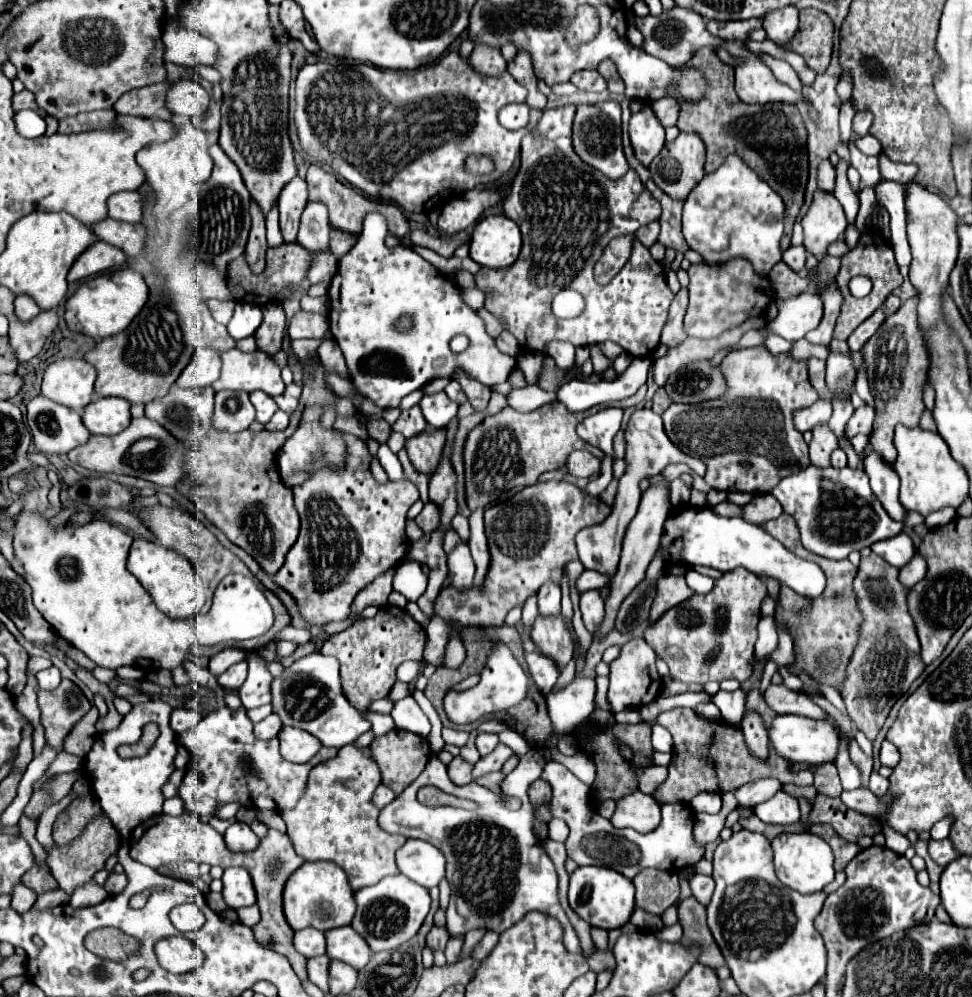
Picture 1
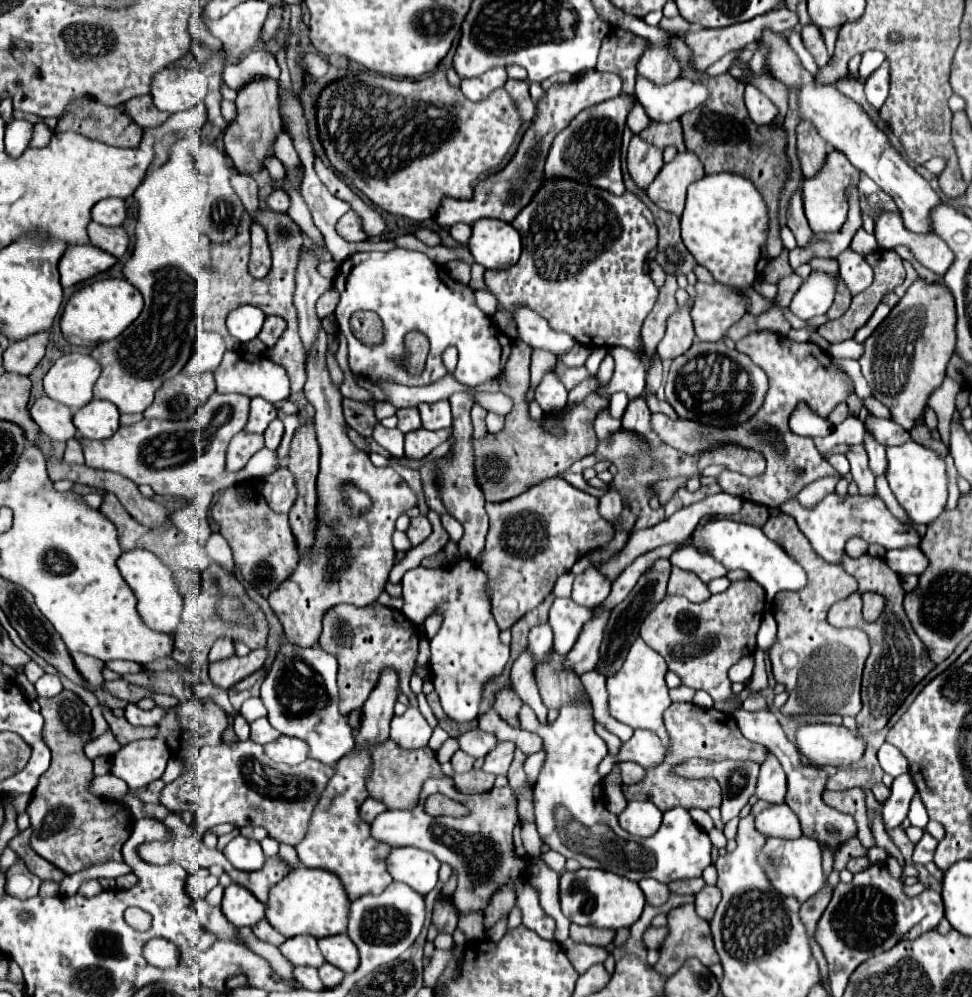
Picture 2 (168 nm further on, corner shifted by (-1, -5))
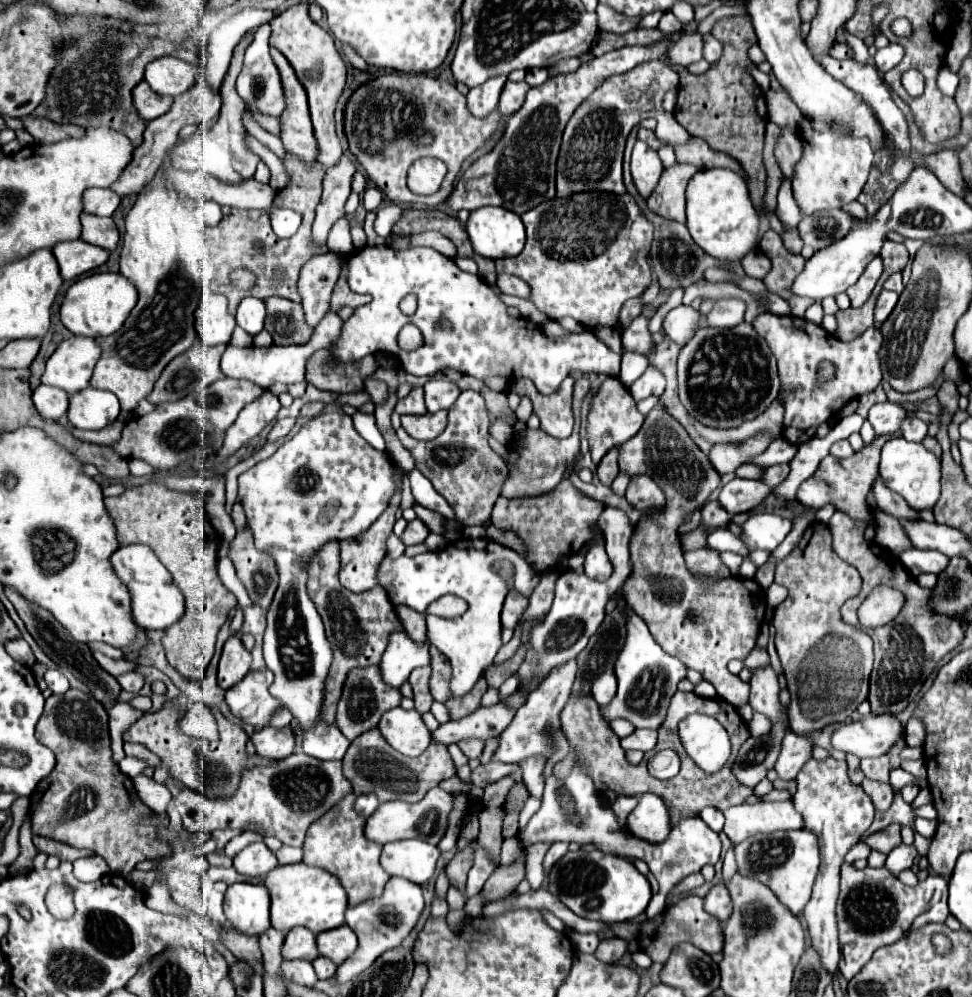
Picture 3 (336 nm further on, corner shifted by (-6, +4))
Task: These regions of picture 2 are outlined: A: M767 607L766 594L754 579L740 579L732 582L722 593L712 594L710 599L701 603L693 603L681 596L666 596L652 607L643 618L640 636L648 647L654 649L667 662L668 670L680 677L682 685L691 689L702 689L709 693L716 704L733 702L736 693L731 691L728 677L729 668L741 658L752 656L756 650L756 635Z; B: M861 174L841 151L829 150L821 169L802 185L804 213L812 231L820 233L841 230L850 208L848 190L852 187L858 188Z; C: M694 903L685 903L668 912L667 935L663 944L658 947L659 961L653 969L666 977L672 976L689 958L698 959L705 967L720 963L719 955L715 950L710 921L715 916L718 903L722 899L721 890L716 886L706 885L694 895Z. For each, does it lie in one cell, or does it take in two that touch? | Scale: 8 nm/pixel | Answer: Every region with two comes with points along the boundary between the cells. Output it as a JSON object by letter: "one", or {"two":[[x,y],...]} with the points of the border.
{"A":"one","B":"one","C":{"two":[[694,903],[695,913],[709,922]]}}

